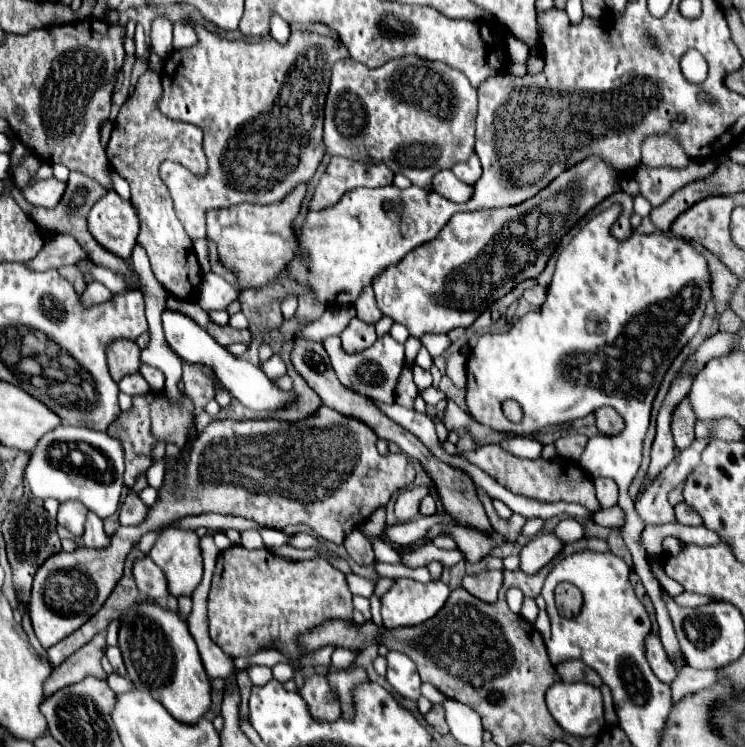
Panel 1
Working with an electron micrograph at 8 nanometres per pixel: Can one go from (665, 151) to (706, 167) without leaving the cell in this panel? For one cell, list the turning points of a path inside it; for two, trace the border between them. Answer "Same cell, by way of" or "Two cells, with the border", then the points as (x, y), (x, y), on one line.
Two cells, with the border (641, 163), (644, 164), (644, 166), (654, 168), (668, 167), (682, 169), (686, 166), (689, 166), (691, 159)

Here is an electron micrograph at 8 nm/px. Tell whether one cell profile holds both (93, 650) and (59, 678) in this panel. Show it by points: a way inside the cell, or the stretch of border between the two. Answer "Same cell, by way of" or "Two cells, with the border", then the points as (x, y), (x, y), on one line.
Same cell, by way of (80, 669)

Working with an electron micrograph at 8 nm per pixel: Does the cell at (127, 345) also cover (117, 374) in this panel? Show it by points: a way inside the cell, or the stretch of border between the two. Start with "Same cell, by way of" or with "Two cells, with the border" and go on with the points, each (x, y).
Same cell, by way of (120, 360)

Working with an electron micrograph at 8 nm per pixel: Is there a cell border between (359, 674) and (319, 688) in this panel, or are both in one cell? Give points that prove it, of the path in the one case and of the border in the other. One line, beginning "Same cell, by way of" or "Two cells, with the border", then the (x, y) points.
Two cells, with the border (326, 672), (328, 680), (332, 685), (332, 688), (335, 689), (335, 693), (339, 696), (339, 701), (342, 707), (341, 717)

